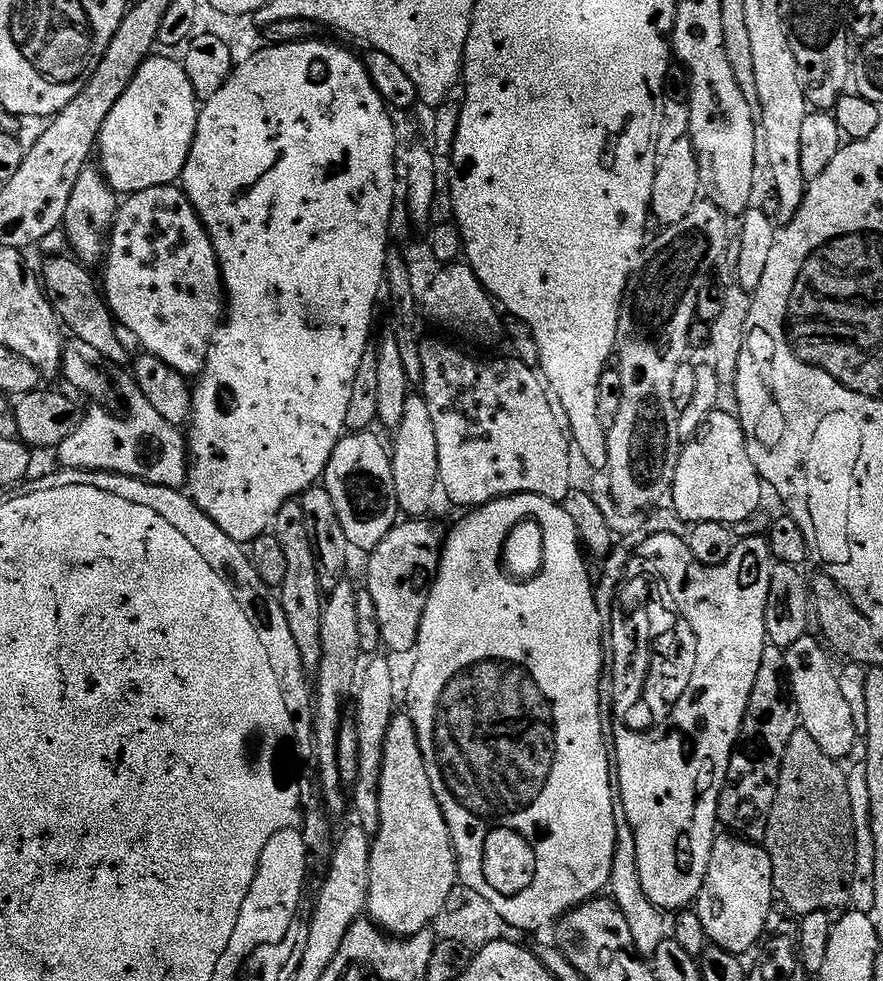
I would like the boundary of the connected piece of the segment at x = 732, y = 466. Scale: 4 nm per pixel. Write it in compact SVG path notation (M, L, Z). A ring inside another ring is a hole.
M723 410L712 412L693 440L683 445L678 470L674 474L670 501L672 500L673 506L676 507L677 514L685 520L685 525L718 522L737 526L736 524L746 523L760 508L760 499L763 498L766 488L750 458L750 450L746 446L746 438L740 421L731 411L729 412L723 412Z

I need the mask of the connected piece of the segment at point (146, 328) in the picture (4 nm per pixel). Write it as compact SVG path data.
M167 184L166 186L154 186L150 190L133 192L127 197L128 200L119 205L116 213L116 222L112 227L112 235L108 242L106 253L106 263L104 268L104 280L102 276L102 291L109 312L116 318L117 325L125 333L133 332L138 343L144 347L143 351L150 356L157 356L166 366L178 370L185 378L199 377L204 370L204 363L208 357L208 345L211 344L216 329L220 327L226 316L226 293L224 290L224 278L220 275L220 260L216 257L214 246L210 242L208 232L204 228L203 222L198 218L192 203L188 201L188 195L184 193L183 187Z

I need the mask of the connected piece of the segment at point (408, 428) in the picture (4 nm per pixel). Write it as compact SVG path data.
M409 395L406 414L394 430L396 441L390 444L394 490L398 494L401 513L408 518L424 518L432 508L432 499L438 496L438 437L434 434L434 418L430 418L430 406L423 395Z

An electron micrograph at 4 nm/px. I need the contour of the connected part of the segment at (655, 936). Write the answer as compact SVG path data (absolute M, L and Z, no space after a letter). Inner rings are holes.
M615 760L610 764L611 794L614 796L614 816L616 824L616 846L614 850L614 866L612 867L612 883L610 896L622 910L626 922L630 922L630 934L638 937L638 947L645 957L652 958L658 946L670 936L670 920L661 909L646 898L646 890L642 890L642 878L638 878L638 850L636 849L636 835L626 818L626 810L620 798L621 783L619 769Z

